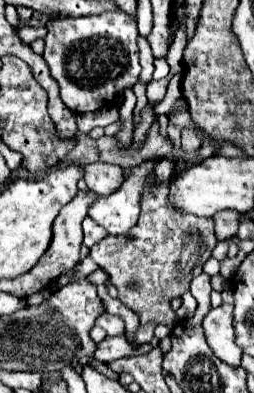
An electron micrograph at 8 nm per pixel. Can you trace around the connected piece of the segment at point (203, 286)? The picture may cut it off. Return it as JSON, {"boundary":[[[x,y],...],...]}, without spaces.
{"boundary":[[[201,273],[197,275],[193,281],[191,281],[191,289],[193,297],[197,299],[197,313],[193,317],[205,317],[205,313],[209,311],[209,293],[213,291],[211,287],[211,277],[207,273]]]}

